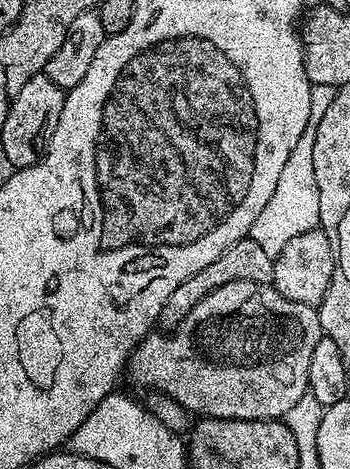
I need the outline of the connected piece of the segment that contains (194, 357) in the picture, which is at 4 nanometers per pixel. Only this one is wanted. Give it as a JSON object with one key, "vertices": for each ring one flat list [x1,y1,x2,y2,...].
{"vertices":[[235,280,206,294,180,325,167,334,160,330,149,332,132,352,126,372,129,377,132,375,134,383,170,397,196,418,278,420,308,392,310,357,321,335,320,313,313,305,286,298,271,284]]}

